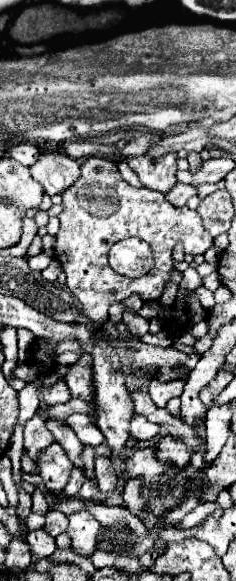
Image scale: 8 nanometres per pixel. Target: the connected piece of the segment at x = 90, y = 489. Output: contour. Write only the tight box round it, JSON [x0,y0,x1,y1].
[77,480,99,500]

